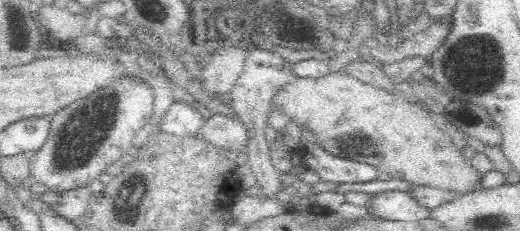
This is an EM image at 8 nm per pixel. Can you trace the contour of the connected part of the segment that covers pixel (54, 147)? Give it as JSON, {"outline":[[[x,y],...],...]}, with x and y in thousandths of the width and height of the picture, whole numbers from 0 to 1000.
{"outline":[[[254,299],[242,312],[248,312],[244,329],[229,320],[225,338],[210,346],[202,372],[187,381],[167,424],[133,450],[129,468],[113,476],[102,502],[98,580],[87,623],[67,667],[56,675],[58,784],[87,805],[110,848],[117,827],[169,801],[177,775],[190,766],[190,745],[202,749],[212,710],[240,675],[260,571],[283,541],[283,528],[294,511],[294,442],[298,442],[296,390],[287,390],[281,338],[256,312]]]}

